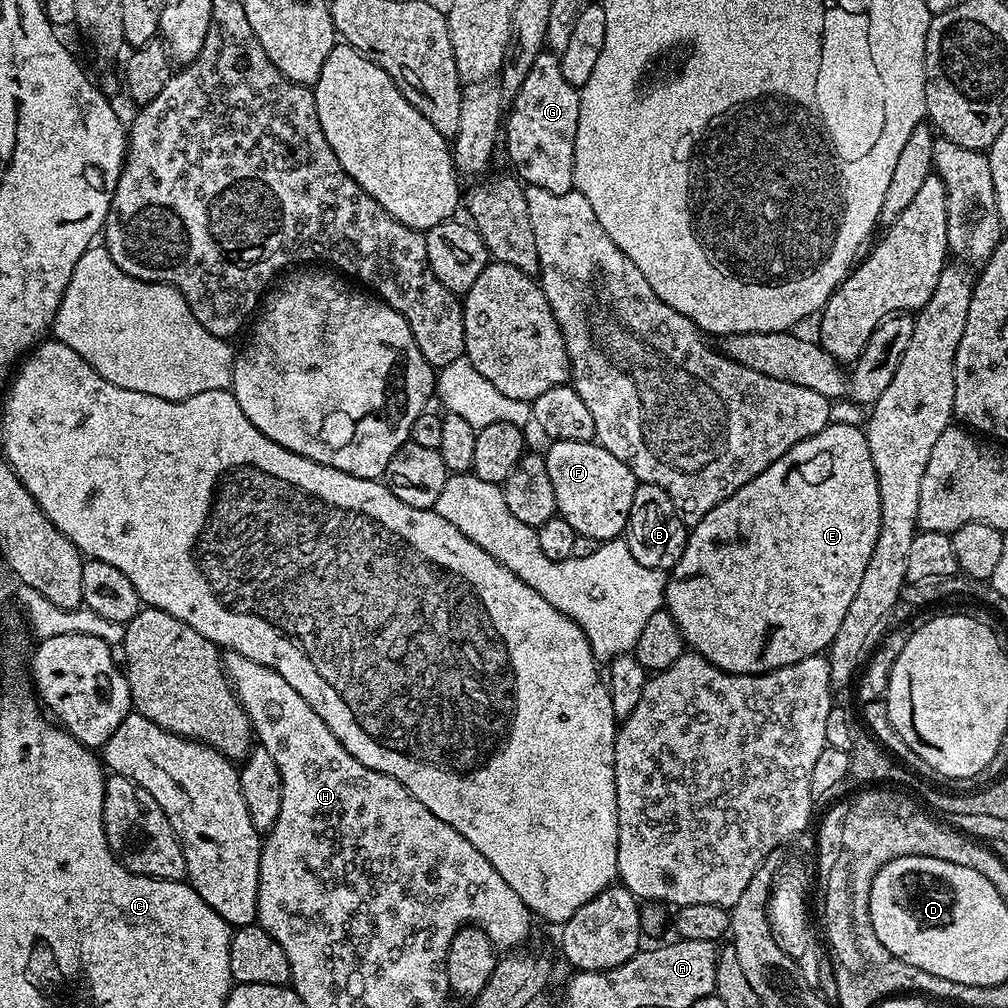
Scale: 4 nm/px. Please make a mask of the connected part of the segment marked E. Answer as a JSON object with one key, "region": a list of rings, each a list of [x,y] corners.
{"region":[[[830,422],[816,436],[798,442],[778,462],[766,466],[758,478],[746,482],[742,490],[730,494],[726,502],[718,502],[710,514],[706,514],[688,533],[688,541],[682,550],[682,558],[667,573],[668,585],[664,591],[664,608],[674,618],[678,630],[684,636],[684,643],[697,656],[706,658],[714,666],[734,674],[762,674],[770,670],[778,670],[782,666],[794,666],[794,662],[802,662],[802,658],[810,658],[827,653],[834,642],[834,634],[838,634],[838,626],[842,626],[842,618],[846,618],[846,609],[862,583],[862,574],[866,570],[866,562],[870,562],[870,554],[874,554],[874,544],[878,542],[880,529],[880,495],[878,494],[878,478],[874,474],[874,461],[870,458],[870,446],[863,427],[855,428],[852,424],[836,424]]]}

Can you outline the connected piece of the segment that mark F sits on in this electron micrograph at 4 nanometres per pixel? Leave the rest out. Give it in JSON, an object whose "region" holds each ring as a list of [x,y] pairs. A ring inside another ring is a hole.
{"region":[[[554,440],[547,446],[548,452],[543,453],[543,458],[546,470],[550,473],[550,483],[554,485],[559,516],[570,522],[570,526],[574,526],[578,536],[594,538],[601,542],[623,537],[638,483],[630,466],[626,466],[626,462],[618,462],[618,458],[610,454],[610,450],[591,440]]]}

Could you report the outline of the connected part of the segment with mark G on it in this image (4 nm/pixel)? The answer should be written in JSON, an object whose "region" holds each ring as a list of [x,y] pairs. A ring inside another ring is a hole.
{"region":[[[547,50],[534,58],[534,66],[530,74],[526,74],[526,82],[518,90],[511,101],[512,109],[507,109],[506,121],[502,126],[502,144],[508,147],[508,160],[512,163],[511,171],[525,185],[550,190],[550,194],[566,194],[573,191],[574,182],[574,138],[578,134],[578,102],[580,94],[577,88],[566,78],[560,69],[560,57]]]}

